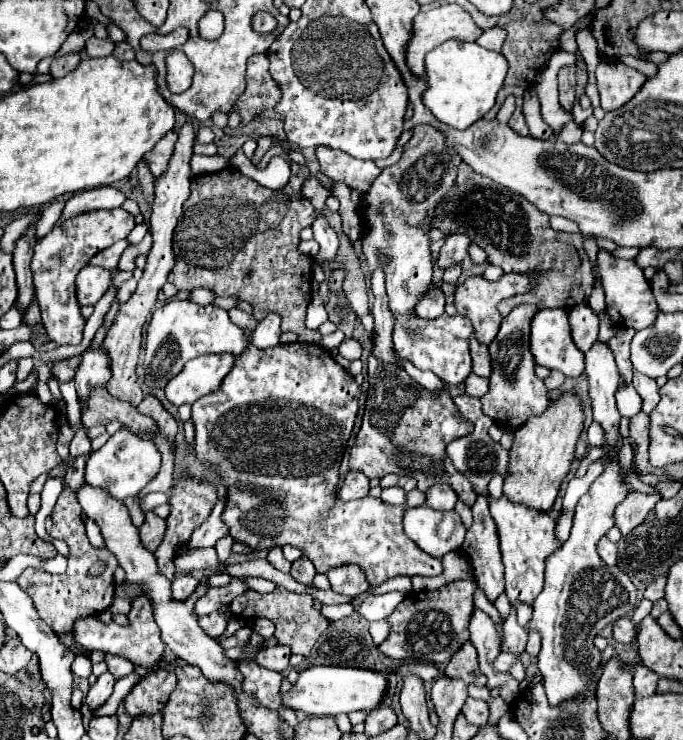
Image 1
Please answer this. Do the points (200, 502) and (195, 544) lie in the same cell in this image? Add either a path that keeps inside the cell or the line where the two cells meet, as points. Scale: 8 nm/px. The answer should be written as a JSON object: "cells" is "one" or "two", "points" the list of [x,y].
{"cells":"two","points":[[186,545],[190,541],[191,534],[199,526],[202,526],[203,522],[207,521],[209,514],[211,514],[218,501]]}

